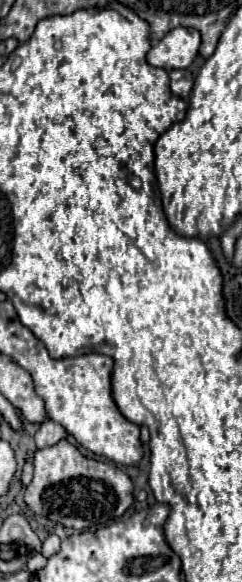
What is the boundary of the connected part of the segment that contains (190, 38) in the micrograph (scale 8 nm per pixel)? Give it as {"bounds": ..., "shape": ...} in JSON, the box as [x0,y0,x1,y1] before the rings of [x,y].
{"bounds":[148,27,200,71],"shape":[[[176,27],[148,51],[148,63],[166,71],[186,69],[198,55],[200,33],[196,29]]]}

